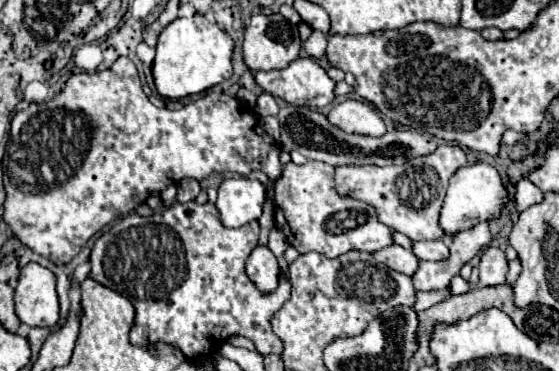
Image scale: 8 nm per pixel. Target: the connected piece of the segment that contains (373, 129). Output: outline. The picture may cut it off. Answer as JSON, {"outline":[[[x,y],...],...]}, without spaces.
{"outline":[[[346,99],[334,105],[332,111],[328,113],[328,121],[346,133],[372,135],[372,137],[380,137],[386,133],[384,119],[370,103],[362,103],[362,101]]]}

